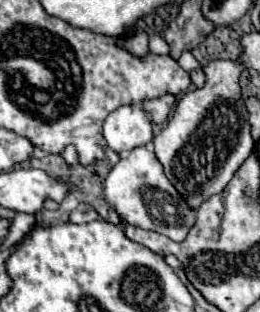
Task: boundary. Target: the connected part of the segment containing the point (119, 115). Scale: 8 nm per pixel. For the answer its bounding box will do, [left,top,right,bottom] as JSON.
[103,104,153,152]

